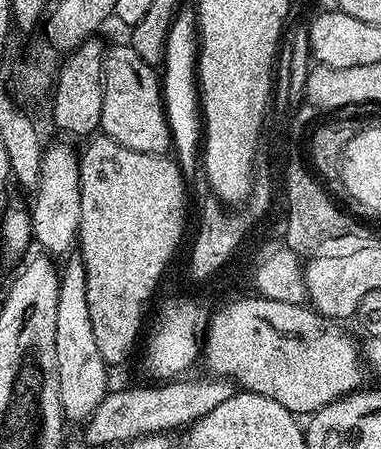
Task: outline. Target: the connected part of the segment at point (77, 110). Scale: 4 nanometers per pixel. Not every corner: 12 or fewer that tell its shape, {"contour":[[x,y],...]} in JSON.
{"contour":[[85,39],[56,68],[53,123],[101,126],[106,44]]}

